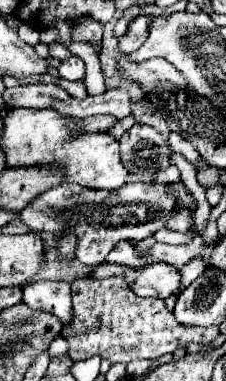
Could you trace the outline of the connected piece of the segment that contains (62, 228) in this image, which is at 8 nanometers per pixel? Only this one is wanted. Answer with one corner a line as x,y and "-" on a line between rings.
60,184
52,190
46,190
42,194
38,194
36,198
30,200
30,204
18,212
18,216
22,218
22,222
28,226
30,232
74,232
78,238
78,246
76,246
76,258
82,264
100,264
104,262
104,258
108,256
108,252
120,242
120,240
128,240
128,238
148,238
152,236
154,230
164,228
168,218
174,212
174,198
170,198
166,194
166,186
158,186
158,184
126,184
120,190
108,192
108,190
90,190
90,188
82,188
78,184

